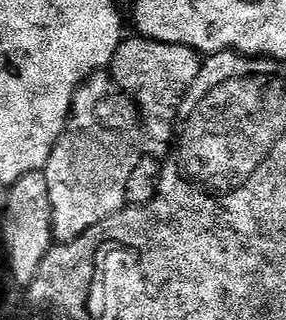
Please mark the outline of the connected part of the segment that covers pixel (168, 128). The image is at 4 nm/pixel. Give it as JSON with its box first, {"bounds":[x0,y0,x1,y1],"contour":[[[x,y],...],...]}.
{"bounds":[110,34,201,144],"contour":[[[139,34],[120,41],[110,65],[110,75],[113,82],[136,101],[144,135],[151,143],[152,140],[156,144],[173,143],[178,132],[180,104],[198,77],[201,63],[201,53],[190,46],[163,44]]]}

